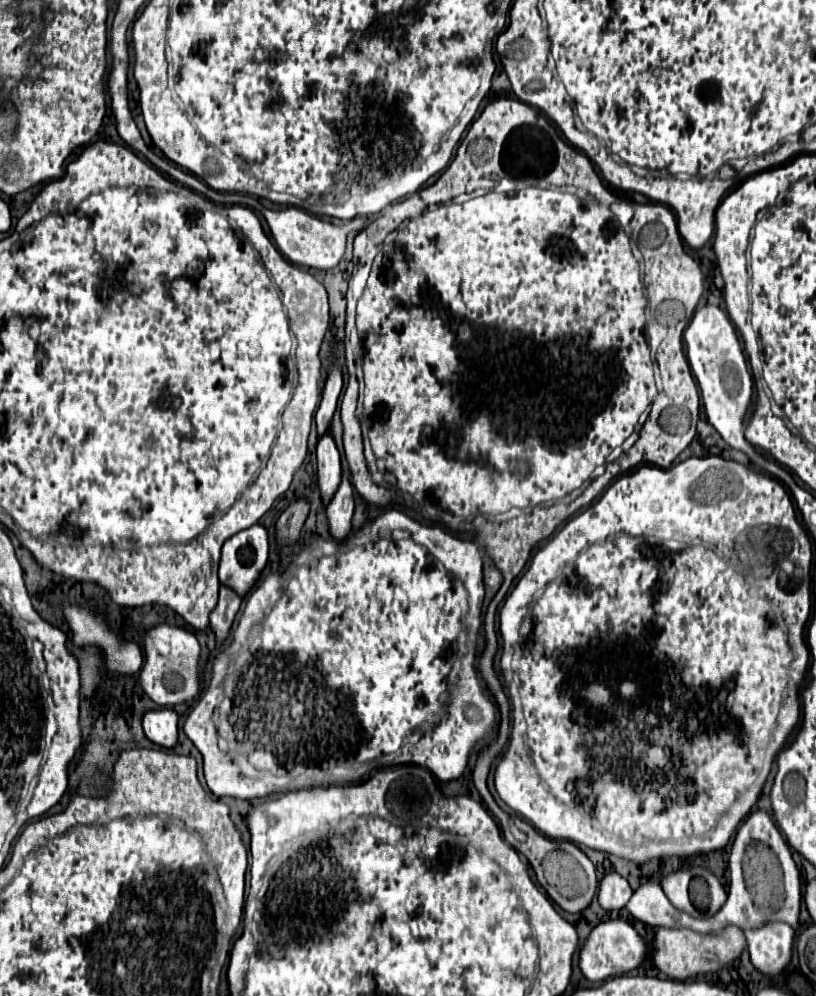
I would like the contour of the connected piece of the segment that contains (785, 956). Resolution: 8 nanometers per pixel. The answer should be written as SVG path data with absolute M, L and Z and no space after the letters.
M769 923L755 931L745 931L747 951L753 967L767 975L777 977L787 971L793 957L795 931L785 923Z

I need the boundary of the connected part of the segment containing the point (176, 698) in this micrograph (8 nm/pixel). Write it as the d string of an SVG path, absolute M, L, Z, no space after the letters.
M167 623L157 625L155 629L147 631L143 637L143 651L145 651L145 663L139 673L139 681L145 689L145 693L159 705L179 705L191 701L199 693L199 659L201 659L201 647L193 633L171 627Z

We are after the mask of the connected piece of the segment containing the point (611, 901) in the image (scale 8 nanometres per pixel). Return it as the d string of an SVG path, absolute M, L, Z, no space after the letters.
M609 873L603 877L603 881L599 885L599 897L597 899L605 911L615 911L615 909L623 909L631 895L633 895L633 891L621 875Z

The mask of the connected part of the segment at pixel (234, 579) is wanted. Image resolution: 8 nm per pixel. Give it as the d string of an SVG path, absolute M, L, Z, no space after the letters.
M261 525L245 529L225 541L219 563L221 585L245 597L259 579L269 557L269 537Z

